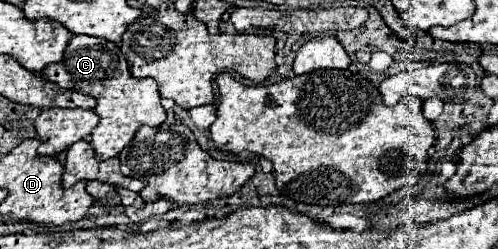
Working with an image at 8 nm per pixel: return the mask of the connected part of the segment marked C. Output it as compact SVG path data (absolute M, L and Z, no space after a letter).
M72 36L70 46L60 62L46 66L42 72L46 80L56 82L62 88L78 90L82 94L90 94L98 100L96 114L100 116L100 124L92 130L92 148L98 160L114 158L128 146L138 132L140 126L160 126L166 116L162 108L162 96L158 94L158 84L152 78L134 78L128 72L128 60L122 54L120 46L96 38L96 36Z

